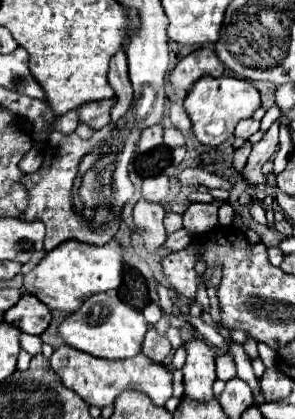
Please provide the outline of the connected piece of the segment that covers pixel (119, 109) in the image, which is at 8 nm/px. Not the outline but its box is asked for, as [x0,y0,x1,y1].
[108,50,134,124]

